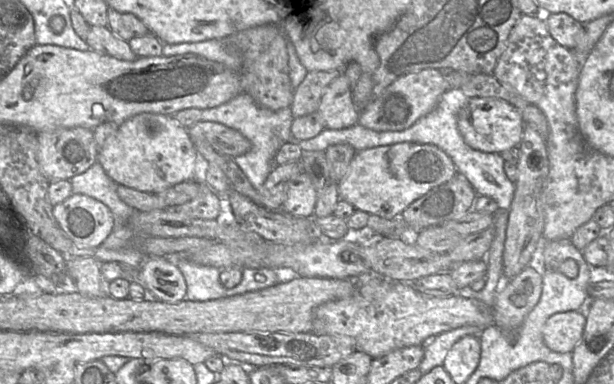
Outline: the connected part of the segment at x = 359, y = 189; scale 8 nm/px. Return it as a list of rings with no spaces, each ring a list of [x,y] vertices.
[[[401,142],[357,151],[344,177],[337,183],[340,199],[347,201],[356,210],[385,219],[401,216],[402,211],[413,201],[433,187],[447,182],[458,173],[451,158],[433,144]]]

